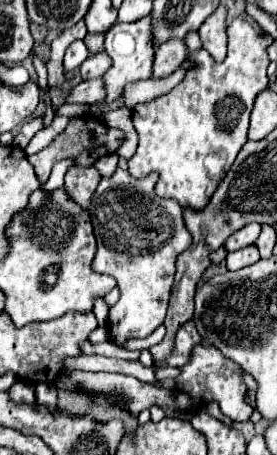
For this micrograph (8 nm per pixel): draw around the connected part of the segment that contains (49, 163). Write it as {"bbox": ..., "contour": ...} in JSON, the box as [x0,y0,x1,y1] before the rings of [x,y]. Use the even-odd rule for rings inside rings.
{"bbox":[28,116,124,182],"contour":[[[82,116],[82,118],[70,118],[70,124],[68,128],[58,136],[54,138],[44,150],[40,150],[38,154],[34,156],[28,156],[28,162],[34,166],[36,170],[36,176],[40,182],[46,182],[48,176],[50,176],[50,170],[52,166],[58,162],[58,160],[64,160],[64,158],[70,158],[74,156],[78,166],[92,166],[100,156],[106,156],[106,154],[112,154],[118,150],[118,146],[124,142],[124,132],[122,130],[116,130],[116,128],[104,128],[96,118],[92,116]],[[96,148],[102,148],[102,152],[94,152]]]}

